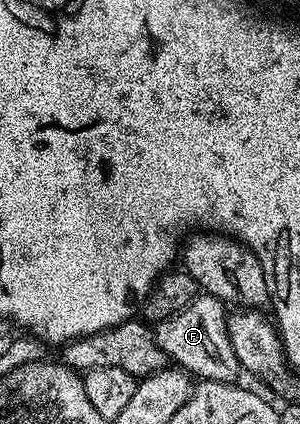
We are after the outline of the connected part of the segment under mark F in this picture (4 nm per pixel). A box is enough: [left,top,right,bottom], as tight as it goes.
[154,295,241,382]

